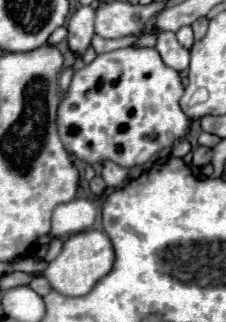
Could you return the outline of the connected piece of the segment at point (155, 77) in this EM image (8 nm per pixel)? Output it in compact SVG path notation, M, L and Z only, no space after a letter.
M120 48L108 54L98 54L96 60L72 76L68 96L58 106L58 132L64 148L84 162L114 160L124 168L150 162L160 152L168 150L190 128L190 120L180 110L178 102L184 86L176 70L160 60L156 48Z

